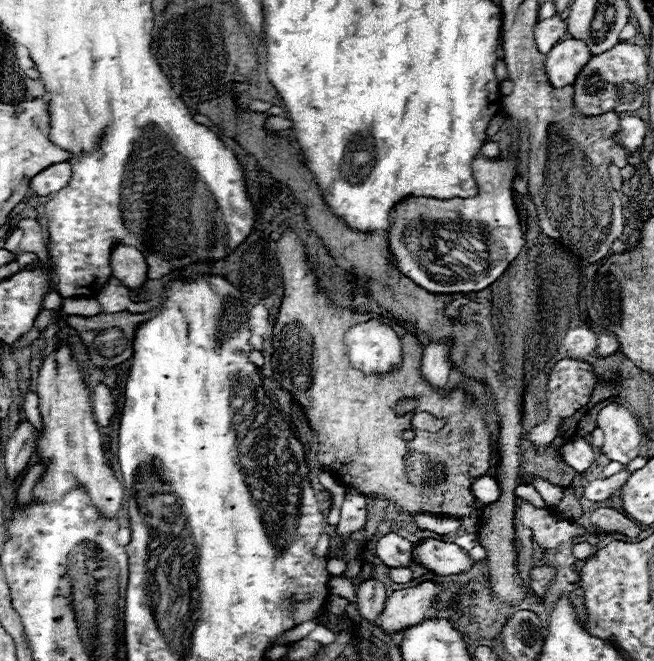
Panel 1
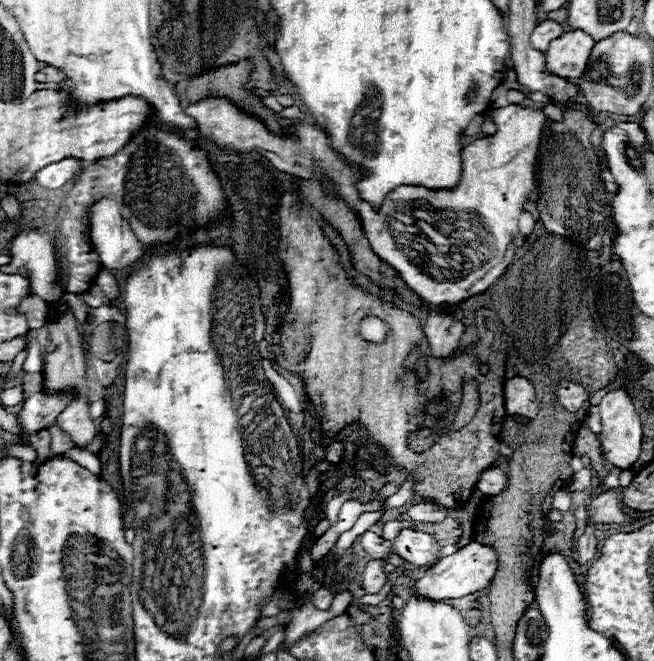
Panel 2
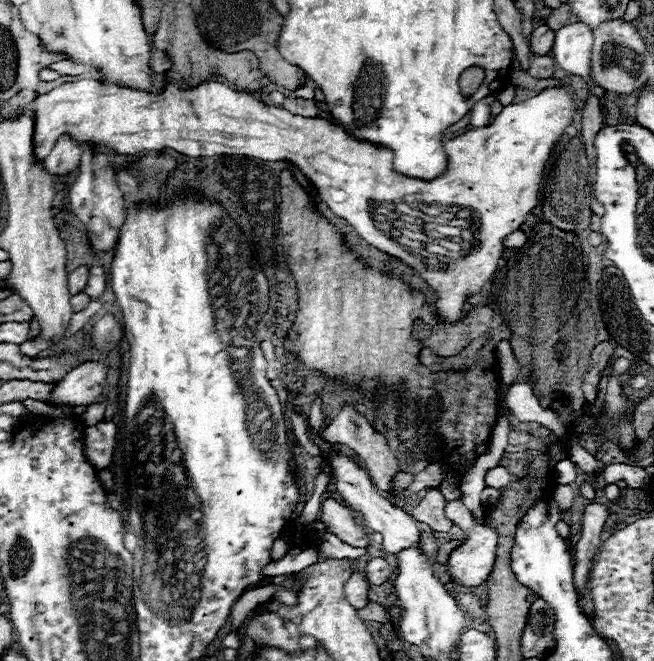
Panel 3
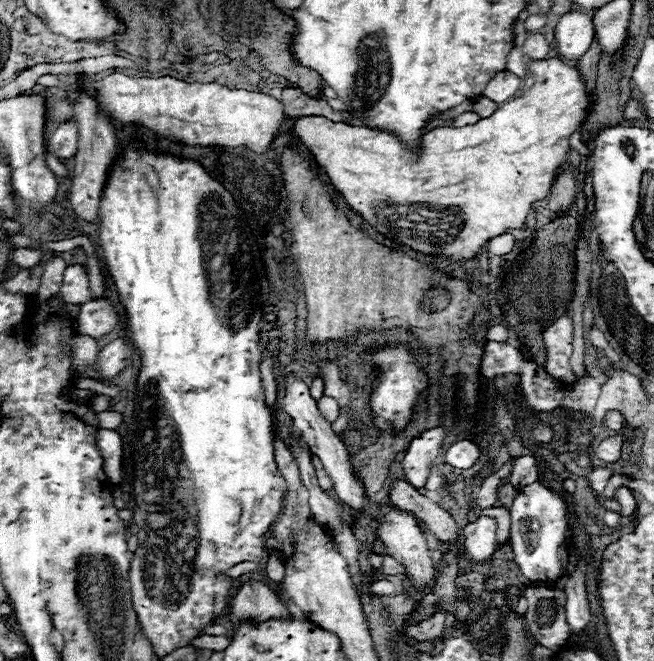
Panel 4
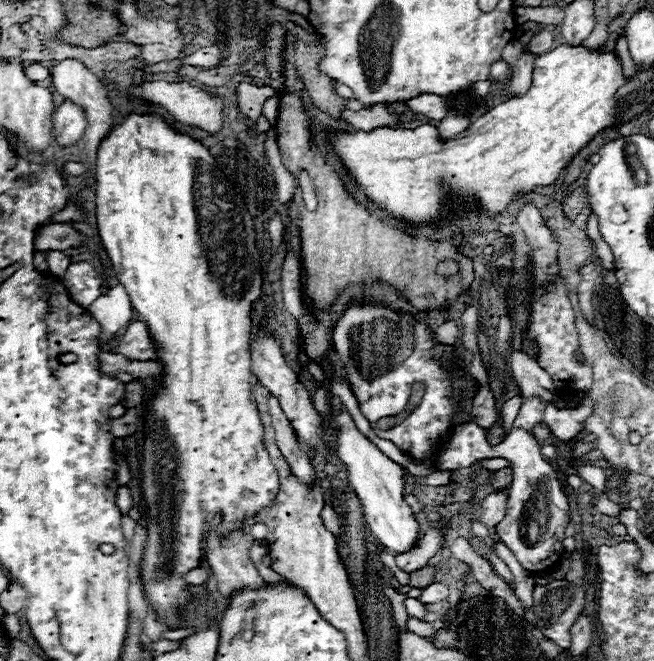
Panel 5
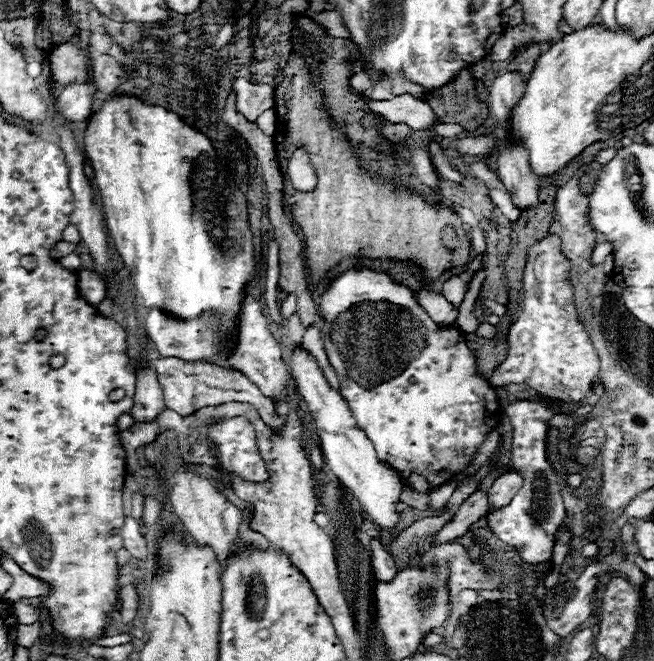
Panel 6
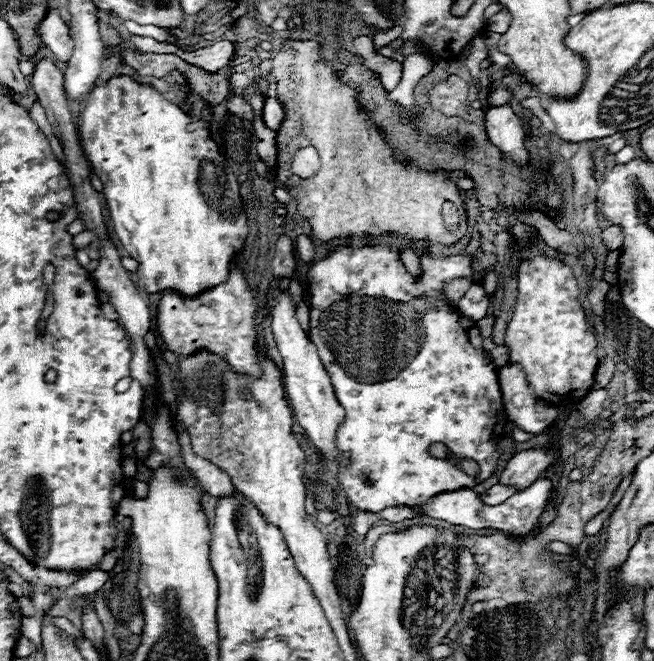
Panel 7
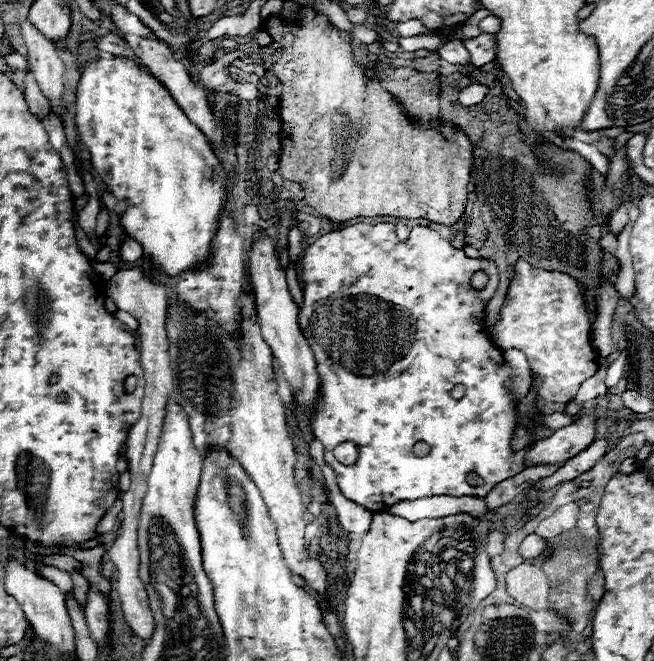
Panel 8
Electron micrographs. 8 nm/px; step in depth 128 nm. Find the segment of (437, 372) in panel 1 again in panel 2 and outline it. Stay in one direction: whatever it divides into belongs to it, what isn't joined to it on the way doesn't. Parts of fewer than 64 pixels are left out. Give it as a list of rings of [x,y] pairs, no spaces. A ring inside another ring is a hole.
[[[428,316],[424,334],[428,338],[434,358],[448,358],[456,352],[462,338],[462,324],[448,320],[448,316]]]

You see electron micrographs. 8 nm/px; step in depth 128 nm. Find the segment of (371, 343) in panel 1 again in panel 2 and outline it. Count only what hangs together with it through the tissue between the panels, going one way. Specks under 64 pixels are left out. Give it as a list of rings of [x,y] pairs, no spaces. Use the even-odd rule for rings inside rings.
[[[366,316],[360,320],[358,334],[368,342],[376,342],[376,344],[382,342],[386,338],[386,332],[388,332],[388,324],[384,324],[380,318]]]

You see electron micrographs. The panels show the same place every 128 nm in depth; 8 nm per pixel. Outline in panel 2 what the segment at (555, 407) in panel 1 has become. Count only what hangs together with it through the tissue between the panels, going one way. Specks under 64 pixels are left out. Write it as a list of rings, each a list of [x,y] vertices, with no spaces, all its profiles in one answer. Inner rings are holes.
[[[562,380],[560,386],[558,386],[558,390],[556,390],[556,394],[558,394],[560,406],[566,408],[568,412],[580,410],[580,406],[588,400],[588,394],[586,394],[584,386],[578,384],[578,382],[572,382],[572,380],[570,382]]]

